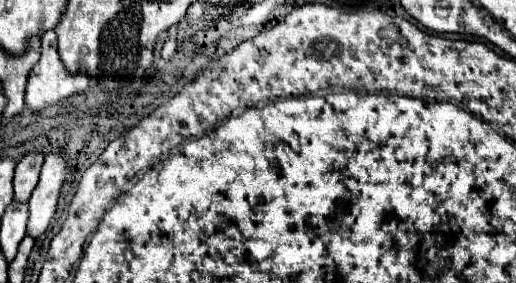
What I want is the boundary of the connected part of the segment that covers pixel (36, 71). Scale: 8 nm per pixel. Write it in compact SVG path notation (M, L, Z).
M49 31L41 37L41 59L31 69L25 105L29 109L45 109L71 95L77 95L89 87L87 73L69 73L57 55L57 35Z

